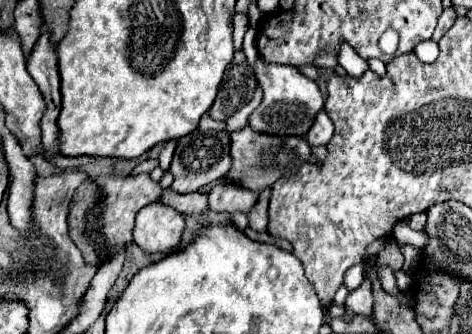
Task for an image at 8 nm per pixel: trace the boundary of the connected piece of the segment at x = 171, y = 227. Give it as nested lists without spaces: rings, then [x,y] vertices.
[[[153,202],[137,214],[133,230],[133,242],[147,254],[173,250],[179,246],[185,228],[185,220],[173,208]]]

